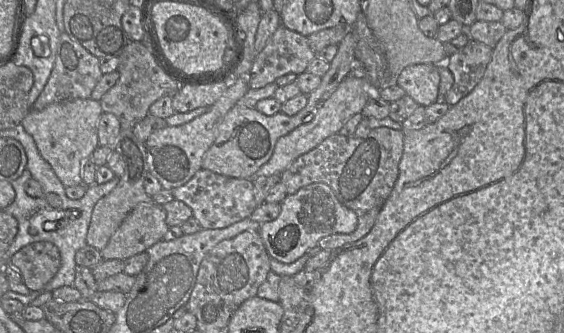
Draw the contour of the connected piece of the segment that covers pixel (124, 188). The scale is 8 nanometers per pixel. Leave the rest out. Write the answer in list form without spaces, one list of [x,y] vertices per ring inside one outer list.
[[[121,129],[114,150],[121,156],[124,173],[119,177],[116,187],[95,204],[89,223],[86,242],[98,251],[103,250],[110,237],[118,229],[126,216],[139,204],[153,204],[153,198],[144,191],[144,179],[148,173],[145,143],[140,141],[132,129]]]

